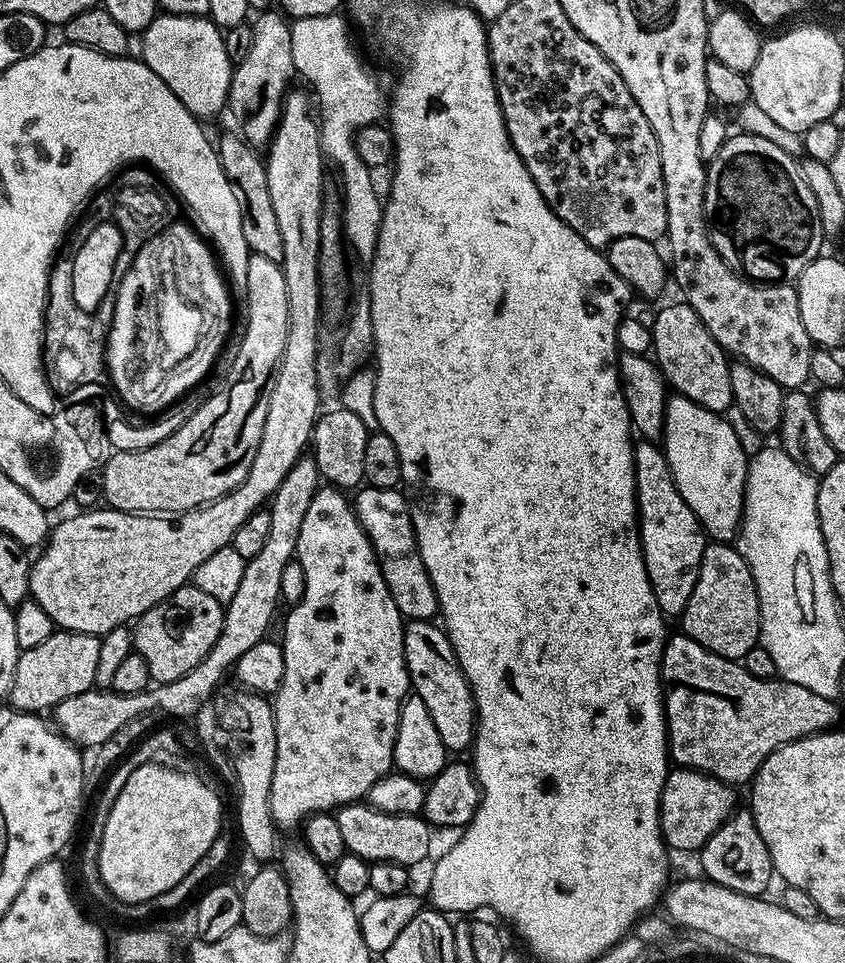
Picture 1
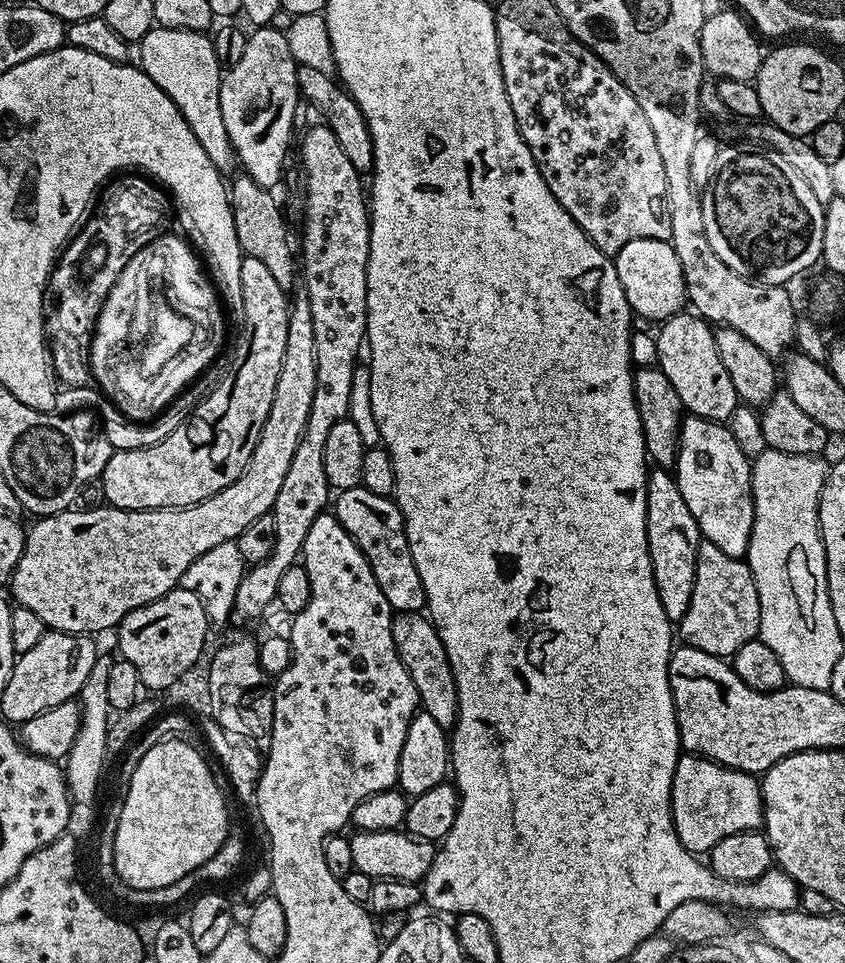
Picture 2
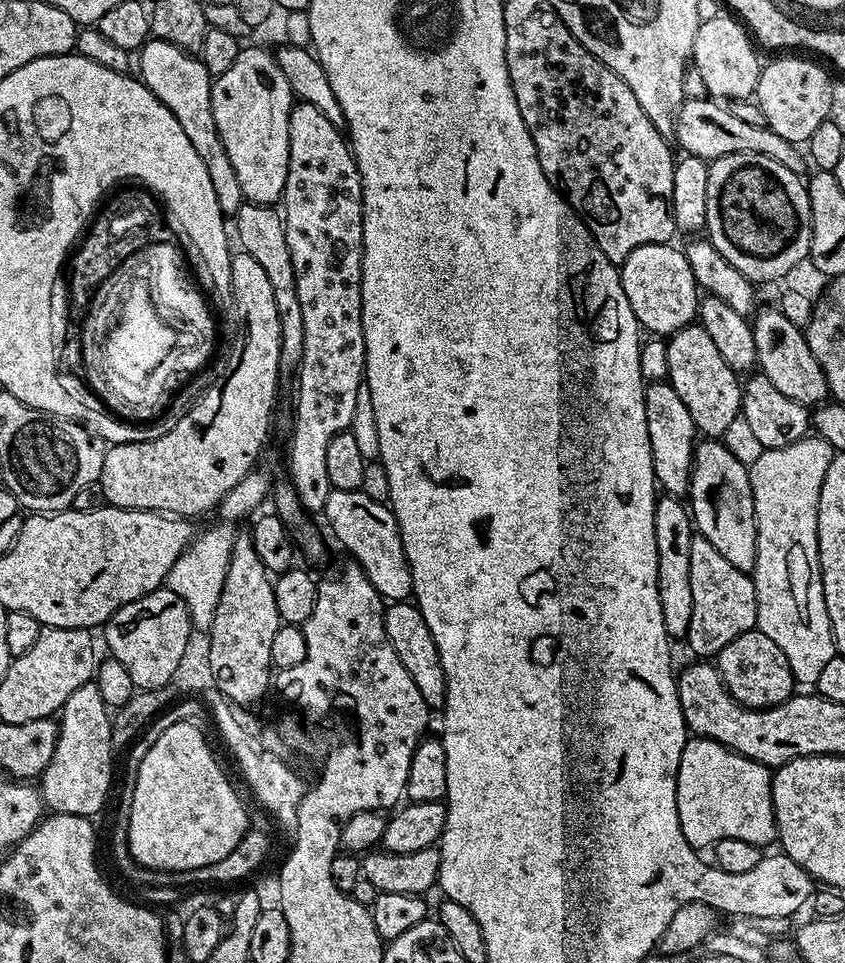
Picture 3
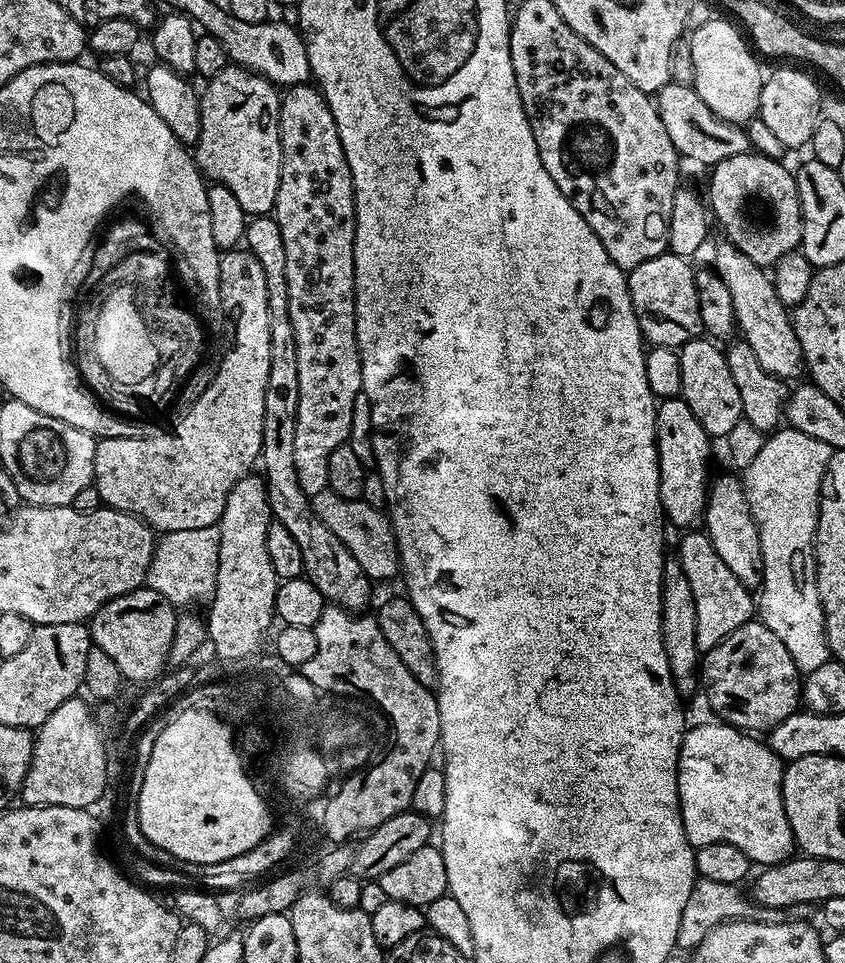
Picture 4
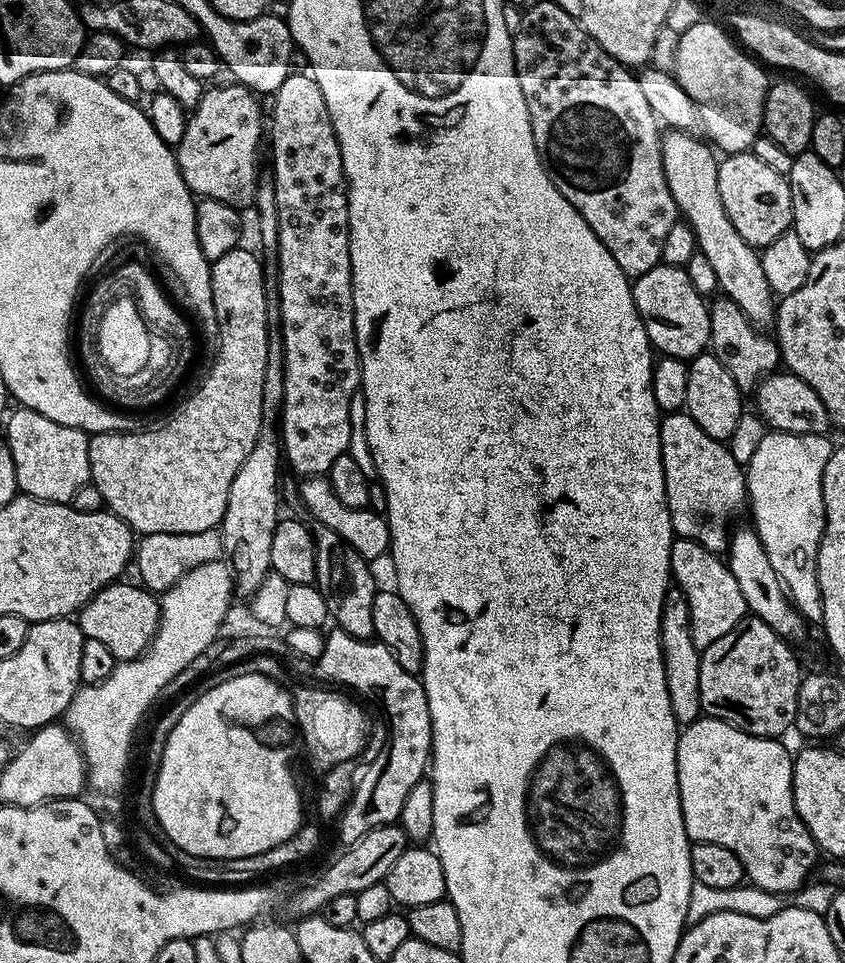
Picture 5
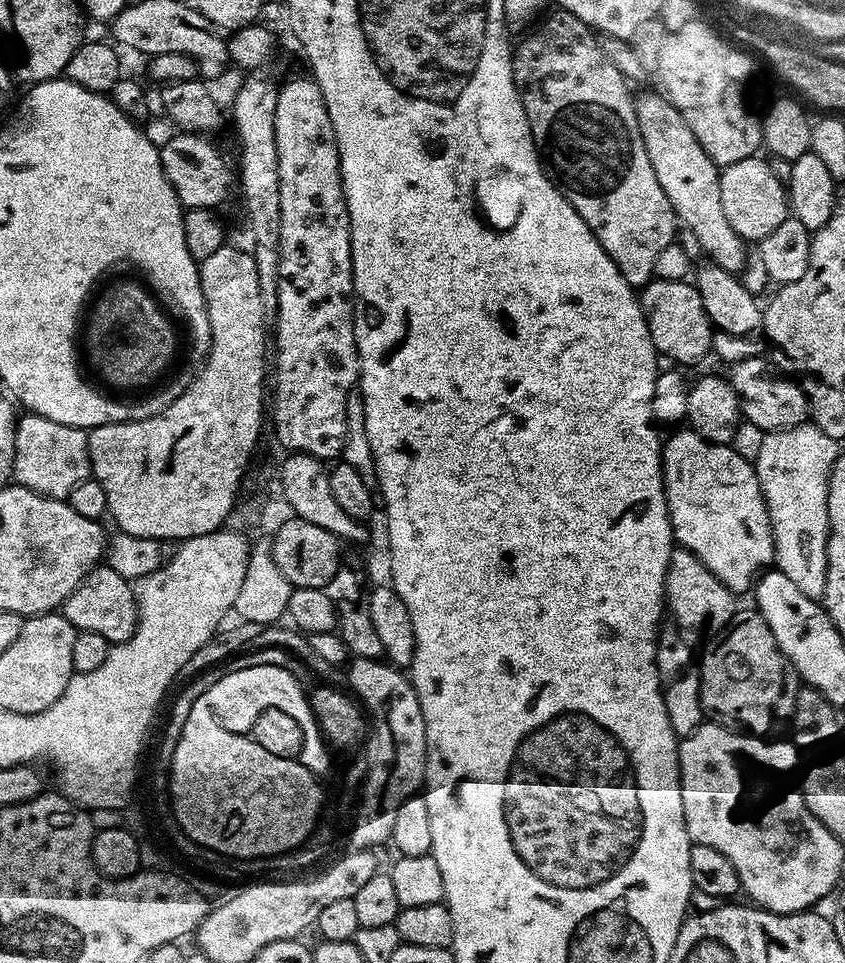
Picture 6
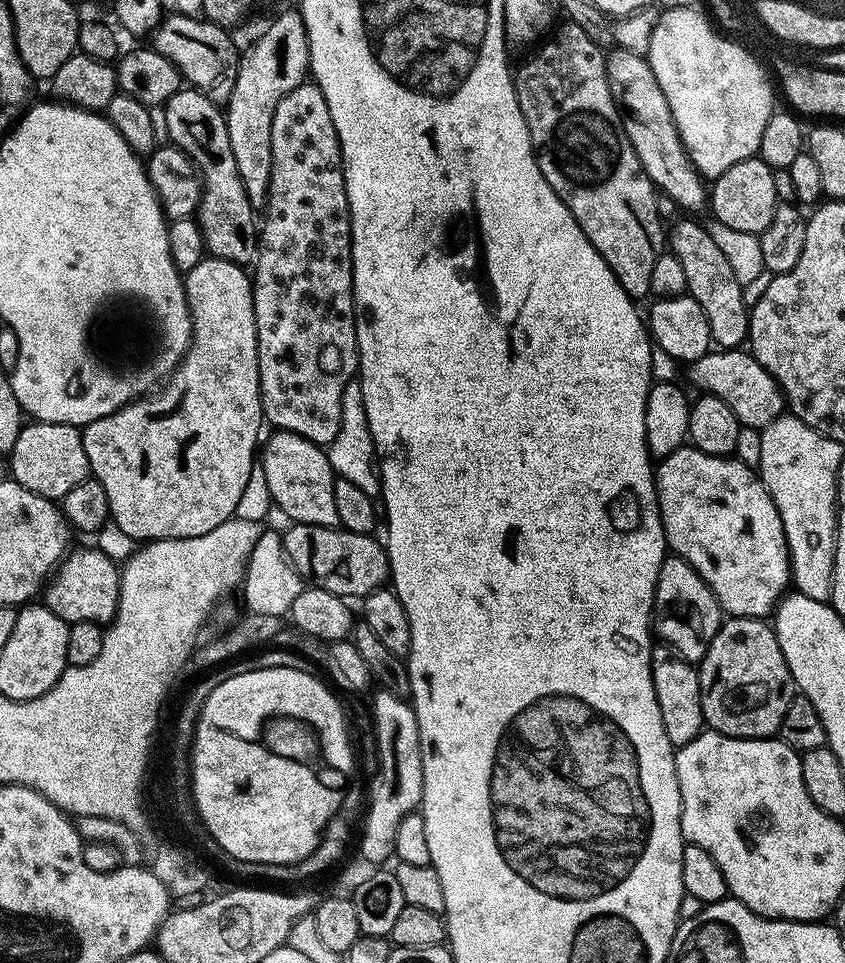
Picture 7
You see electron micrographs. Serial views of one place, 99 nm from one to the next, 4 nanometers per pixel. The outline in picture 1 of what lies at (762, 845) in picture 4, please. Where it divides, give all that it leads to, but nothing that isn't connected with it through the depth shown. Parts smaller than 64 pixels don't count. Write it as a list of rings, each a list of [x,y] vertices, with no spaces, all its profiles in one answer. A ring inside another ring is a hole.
[[[673,767],[669,771],[660,795],[660,832],[669,849],[692,852],[703,848],[705,842],[732,815],[736,804],[737,789],[722,780],[697,772],[694,768]]]

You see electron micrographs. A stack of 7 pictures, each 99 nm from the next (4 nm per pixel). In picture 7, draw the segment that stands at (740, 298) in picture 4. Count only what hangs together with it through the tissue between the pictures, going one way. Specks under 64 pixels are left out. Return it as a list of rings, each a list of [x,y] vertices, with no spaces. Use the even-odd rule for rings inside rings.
[[[616,48],[607,53],[606,63],[612,97],[624,111],[624,133],[630,138],[630,146],[634,146],[634,154],[638,154],[644,173],[663,195],[674,198],[677,209],[700,208],[703,204],[705,207],[710,196],[705,177],[696,171],[684,149],[674,114],[670,114],[670,102],[666,102],[666,94],[662,94],[662,86],[658,86],[658,78],[654,78],[654,70],[650,70],[647,59]]]

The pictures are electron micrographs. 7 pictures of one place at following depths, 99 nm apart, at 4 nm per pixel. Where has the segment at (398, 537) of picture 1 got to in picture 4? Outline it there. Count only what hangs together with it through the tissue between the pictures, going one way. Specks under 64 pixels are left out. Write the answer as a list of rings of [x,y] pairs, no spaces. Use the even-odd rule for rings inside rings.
[[[329,487],[323,488],[310,499],[314,514],[318,514],[318,518],[322,518],[322,523],[342,542],[342,546],[346,546],[346,550],[350,550],[350,554],[358,558],[358,566],[366,570],[369,580],[388,580],[400,572],[400,551],[387,511],[370,506],[363,498],[342,498],[334,494]]]

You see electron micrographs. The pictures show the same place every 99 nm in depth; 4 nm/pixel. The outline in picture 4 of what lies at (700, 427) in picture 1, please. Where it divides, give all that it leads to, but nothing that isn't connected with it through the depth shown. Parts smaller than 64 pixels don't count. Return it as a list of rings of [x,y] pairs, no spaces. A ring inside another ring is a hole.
[[[739,475],[720,476],[717,480],[715,477],[711,481],[703,523],[714,550],[718,550],[718,558],[730,566],[730,571],[738,578],[738,582],[745,584],[749,590],[759,589],[764,574],[762,546],[758,538],[758,526],[754,522],[754,514],[750,510],[750,502]]]

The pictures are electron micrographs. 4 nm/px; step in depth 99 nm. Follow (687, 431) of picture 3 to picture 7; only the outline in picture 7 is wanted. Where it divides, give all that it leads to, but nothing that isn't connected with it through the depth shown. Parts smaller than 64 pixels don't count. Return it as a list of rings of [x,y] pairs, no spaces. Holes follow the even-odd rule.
[[[691,446],[680,447],[674,450],[669,456],[665,456],[664,459],[659,461],[655,473],[656,497],[660,500],[660,517],[664,523],[664,539],[667,547],[671,549],[675,555],[681,556],[683,560],[689,560],[689,562],[692,563],[694,570],[698,570],[698,574],[708,583],[710,590],[714,590],[721,609],[723,609],[729,617],[767,617],[769,613],[775,609],[776,605],[780,603],[785,593],[789,591],[790,581],[792,579],[792,563],[788,557],[788,543],[786,542],[784,527],[782,526],[782,518],[778,514],[778,510],[774,506],[770,494],[764,489],[764,481],[760,479],[759,475],[757,475],[753,469],[738,459],[706,454],[702,450]]]

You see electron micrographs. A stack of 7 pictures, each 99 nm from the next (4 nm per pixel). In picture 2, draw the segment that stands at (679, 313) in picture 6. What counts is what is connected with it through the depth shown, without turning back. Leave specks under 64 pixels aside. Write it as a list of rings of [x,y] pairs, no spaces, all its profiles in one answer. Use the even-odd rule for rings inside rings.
[[[638,238],[634,242],[626,242],[622,250],[614,257],[614,267],[618,274],[618,282],[622,282],[624,303],[631,306],[633,313],[644,320],[663,322],[669,320],[686,304],[686,282],[682,278],[682,262],[678,262],[678,254],[674,254],[671,243],[658,238]]]

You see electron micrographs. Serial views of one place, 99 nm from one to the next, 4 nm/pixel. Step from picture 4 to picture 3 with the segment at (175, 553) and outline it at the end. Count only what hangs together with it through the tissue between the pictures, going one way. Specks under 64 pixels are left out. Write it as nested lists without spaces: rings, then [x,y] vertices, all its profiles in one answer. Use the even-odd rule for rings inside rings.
[[[216,522],[213,528],[204,533],[193,535],[192,541],[184,547],[178,562],[170,566],[166,586],[186,602],[190,610],[192,627],[198,631],[211,633],[214,618],[218,614],[218,598],[222,598],[222,582],[226,582],[226,570],[230,566],[230,554],[234,550],[237,529],[228,522]]]

